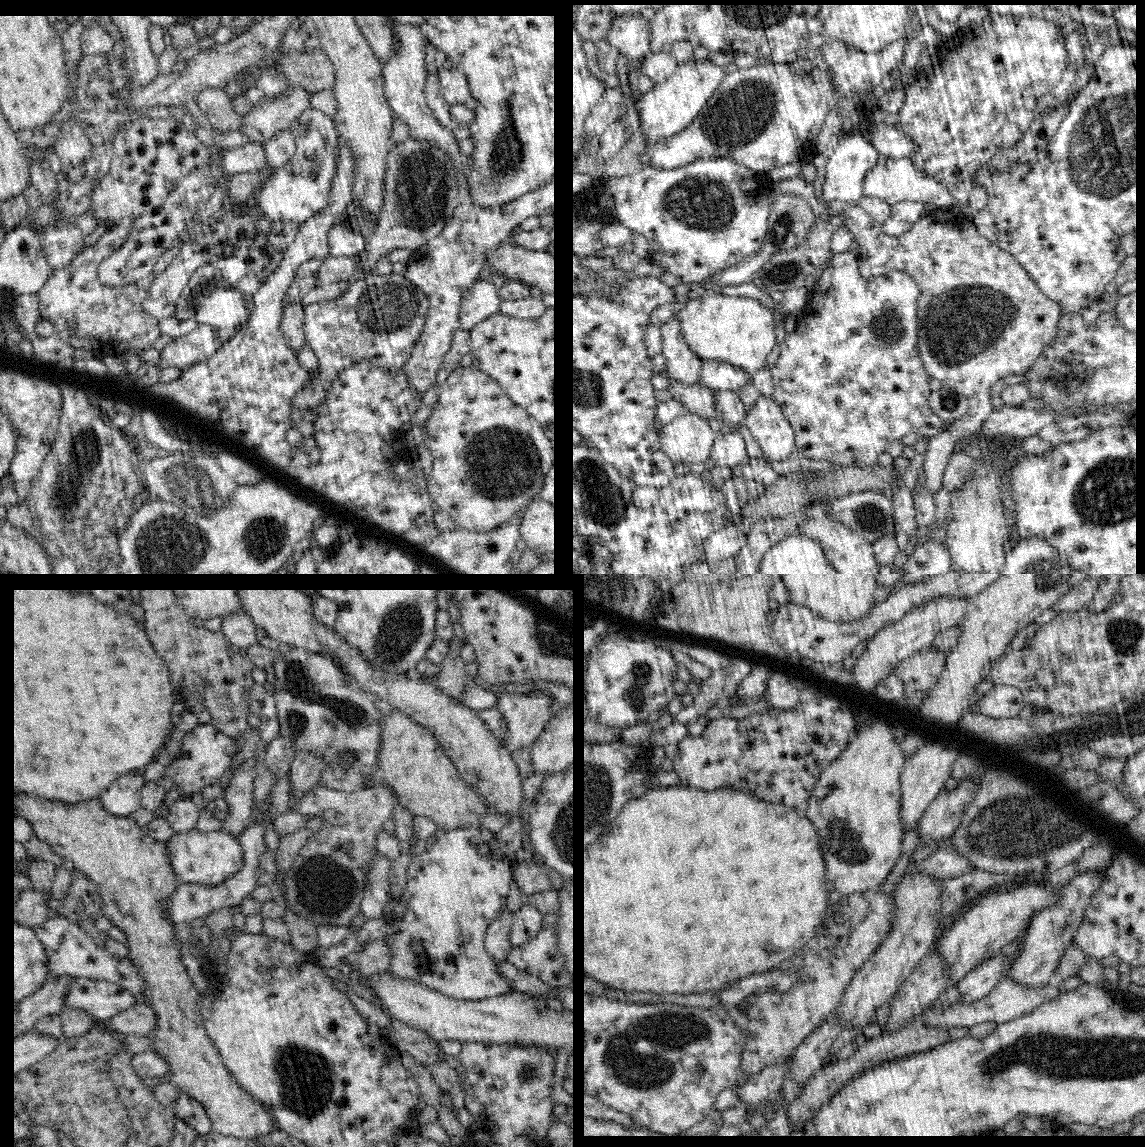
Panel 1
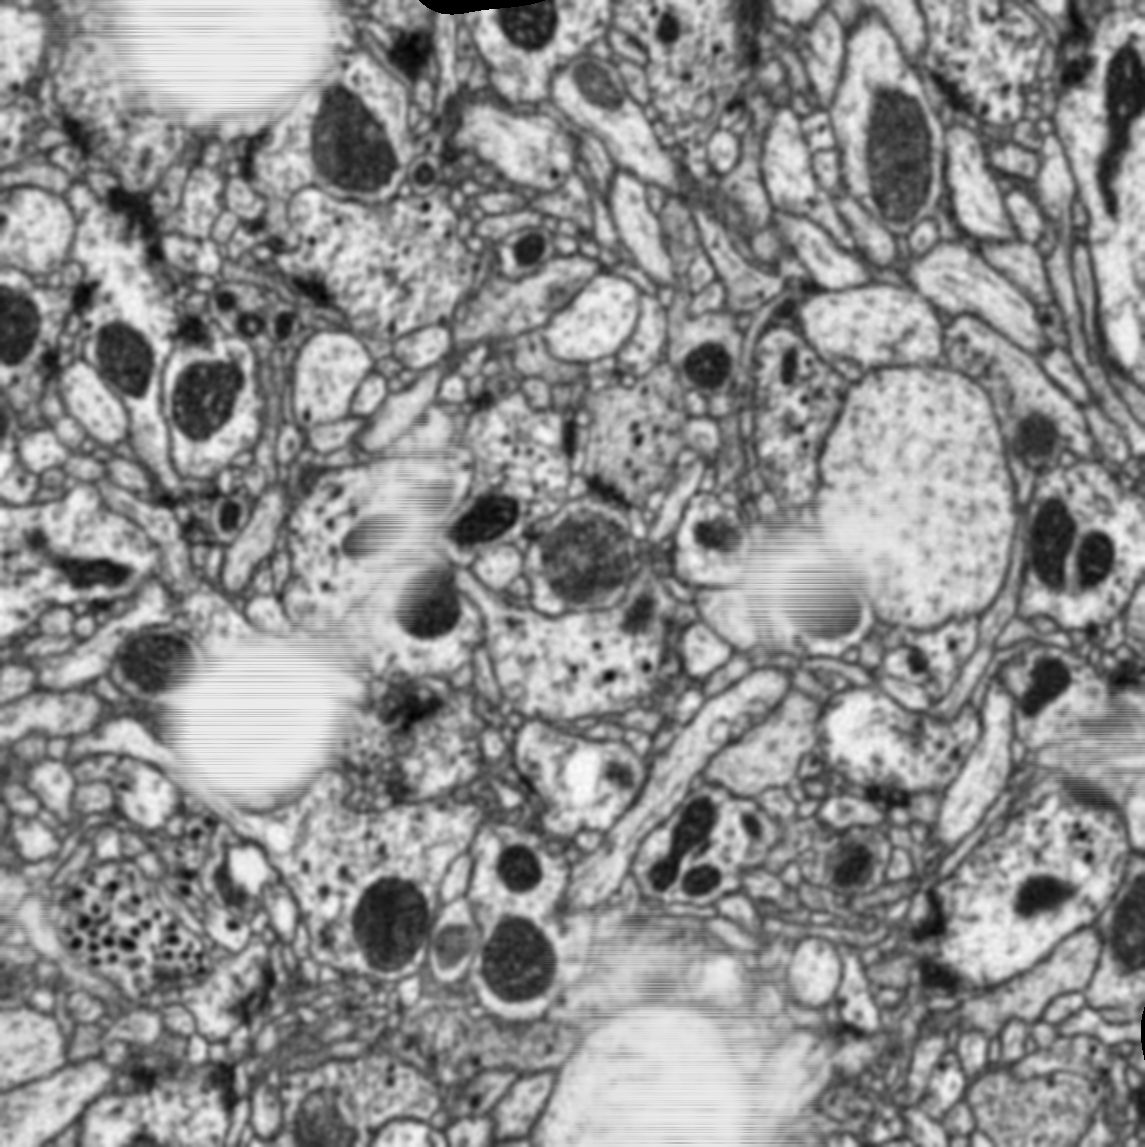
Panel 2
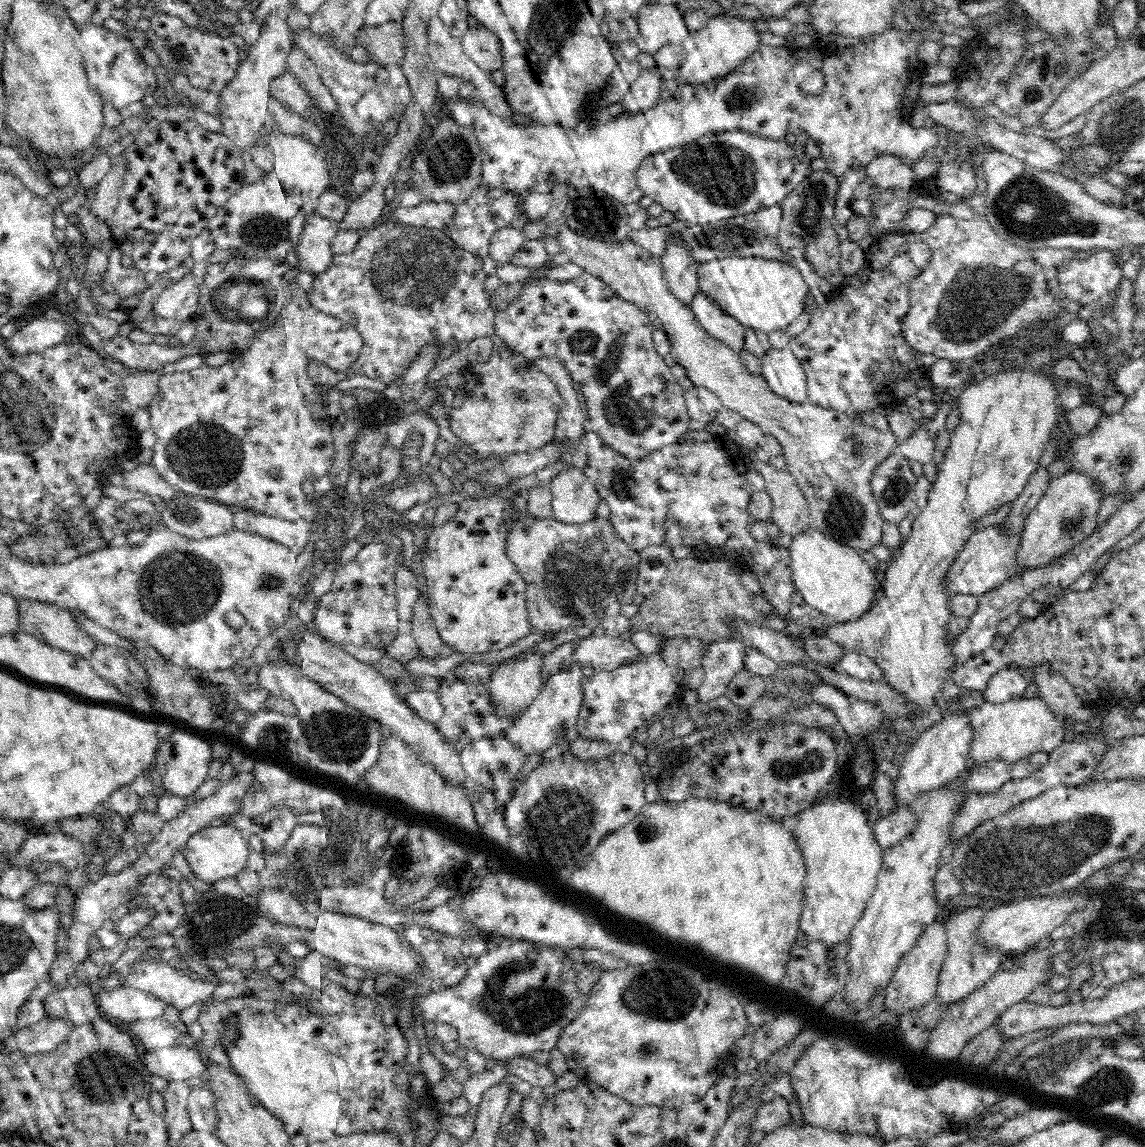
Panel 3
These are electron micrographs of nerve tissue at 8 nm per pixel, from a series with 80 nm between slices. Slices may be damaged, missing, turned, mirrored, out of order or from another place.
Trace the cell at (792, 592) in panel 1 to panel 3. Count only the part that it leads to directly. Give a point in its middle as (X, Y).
(834, 579)

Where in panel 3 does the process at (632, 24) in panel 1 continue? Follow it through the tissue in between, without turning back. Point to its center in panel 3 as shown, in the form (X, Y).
(658, 24)

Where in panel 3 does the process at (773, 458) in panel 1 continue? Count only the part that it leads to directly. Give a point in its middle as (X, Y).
(780, 368)

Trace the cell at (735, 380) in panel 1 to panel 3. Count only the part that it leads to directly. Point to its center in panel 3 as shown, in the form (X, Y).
(718, 324)

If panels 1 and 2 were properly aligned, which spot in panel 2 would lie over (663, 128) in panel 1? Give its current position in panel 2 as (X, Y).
(128, 431)

